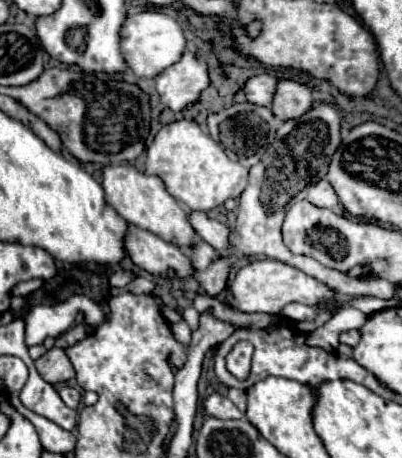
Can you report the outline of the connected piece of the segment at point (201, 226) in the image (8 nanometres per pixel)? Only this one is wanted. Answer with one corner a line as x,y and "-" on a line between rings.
192,210
188,214
188,220
190,220
192,228
196,230
196,234
202,240
206,240
212,248
224,252
226,246
230,246
230,228
228,226
224,226
224,224
212,220
212,218
208,218
200,210

